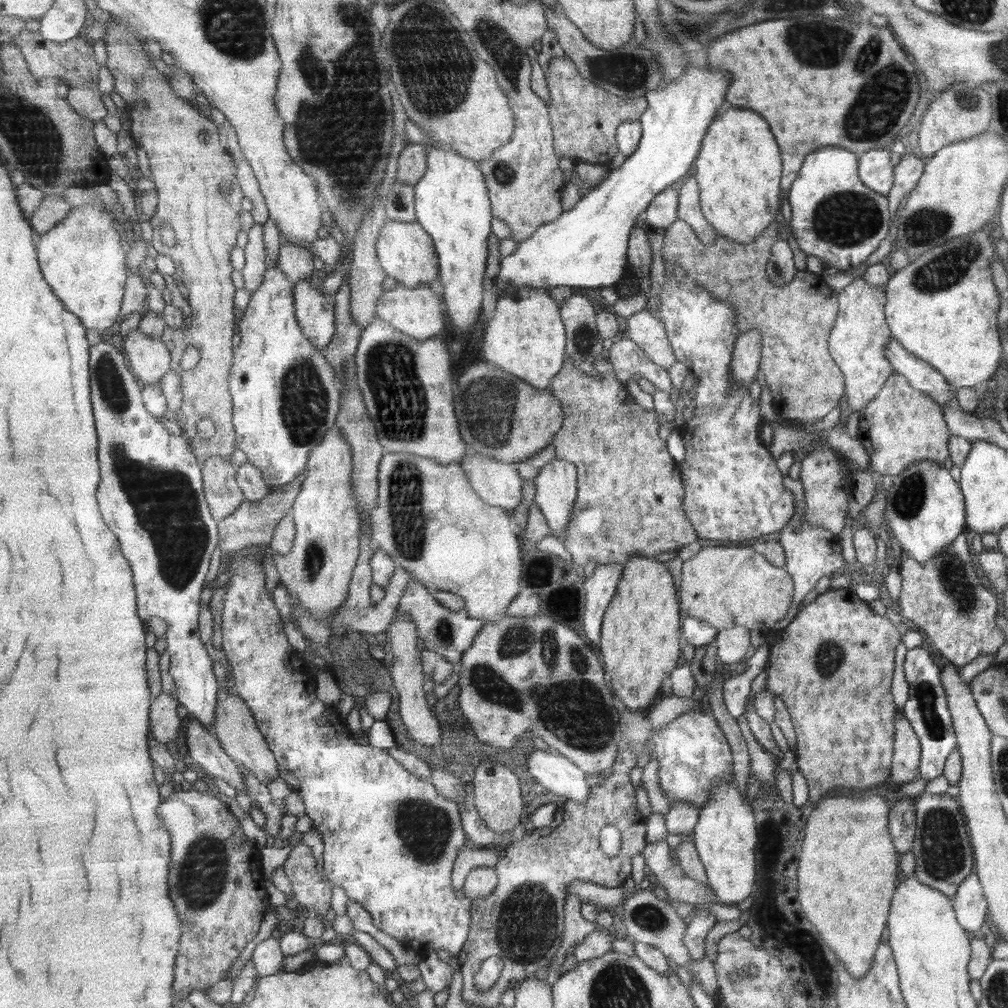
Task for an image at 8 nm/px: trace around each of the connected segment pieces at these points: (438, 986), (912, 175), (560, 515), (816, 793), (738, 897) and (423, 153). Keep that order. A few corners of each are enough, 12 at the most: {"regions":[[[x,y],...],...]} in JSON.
{"regions":[[[431,952],[417,960],[420,976],[435,993],[449,989],[456,959]],[[917,153],[900,156],[892,167],[887,196],[891,215],[919,181],[923,162]],[[555,458],[534,480],[533,502],[565,542],[578,468]],[[849,588],[768,650],[809,802],[890,776],[896,625]],[[731,782],[699,808],[694,849],[717,902],[755,884],[754,816]],[[411,143],[398,180],[415,187],[427,173],[428,147]]]}

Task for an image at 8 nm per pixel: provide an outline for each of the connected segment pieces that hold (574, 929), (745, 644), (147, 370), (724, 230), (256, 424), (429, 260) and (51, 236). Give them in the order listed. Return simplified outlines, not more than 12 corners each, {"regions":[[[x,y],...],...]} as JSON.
{"regions":[[[569,894],[561,946],[543,976],[555,984],[572,948],[595,932],[581,916],[580,895]],[[746,628],[716,631],[718,663],[744,659],[751,644]],[[137,326],[123,340],[143,386],[172,369],[169,348]],[[722,107],[690,174],[716,234],[753,243],[780,212],[765,120]],[[266,270],[238,324],[238,448],[270,493],[306,470],[342,399]],[[389,221],[377,254],[405,286],[437,286],[436,244],[419,221]],[[73,208],[40,236],[45,280],[87,330],[121,320],[111,215]]]}

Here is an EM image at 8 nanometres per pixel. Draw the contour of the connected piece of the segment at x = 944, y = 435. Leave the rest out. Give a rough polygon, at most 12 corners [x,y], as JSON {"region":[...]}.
{"region":[[889,375],[858,412],[869,469],[943,466],[950,437],[927,393]]}

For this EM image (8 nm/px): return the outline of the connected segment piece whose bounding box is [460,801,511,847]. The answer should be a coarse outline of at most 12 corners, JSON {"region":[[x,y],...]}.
{"region":[[475,802],[460,806],[465,832],[480,847],[503,847],[500,835],[484,823]]}

